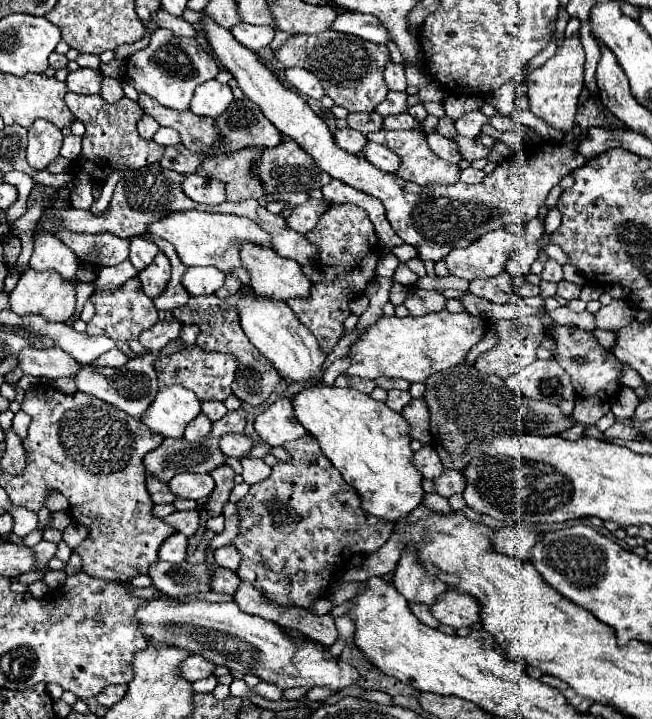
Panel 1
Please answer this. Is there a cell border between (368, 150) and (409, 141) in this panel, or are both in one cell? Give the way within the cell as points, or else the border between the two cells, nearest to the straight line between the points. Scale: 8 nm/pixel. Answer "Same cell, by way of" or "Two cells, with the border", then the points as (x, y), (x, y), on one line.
Two cells, with the border (368, 141), (387, 146), (387, 148), (390, 148), (399, 156), (400, 166), (398, 172), (395, 173)

